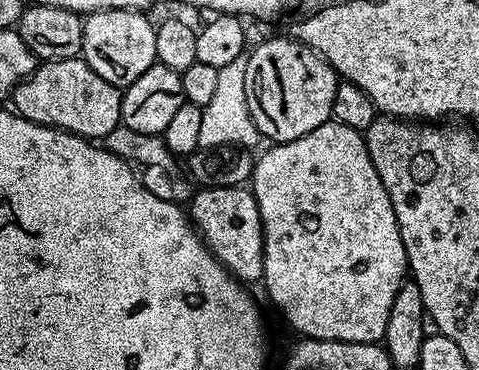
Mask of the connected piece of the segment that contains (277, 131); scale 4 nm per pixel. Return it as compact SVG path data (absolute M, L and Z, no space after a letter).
M295 37L268 39L256 48L251 48L246 65L246 97L250 117L268 141L283 141L302 137L305 131L318 129L320 123L329 122L330 109L334 105L334 89L338 82L336 70L317 51L312 51Z

